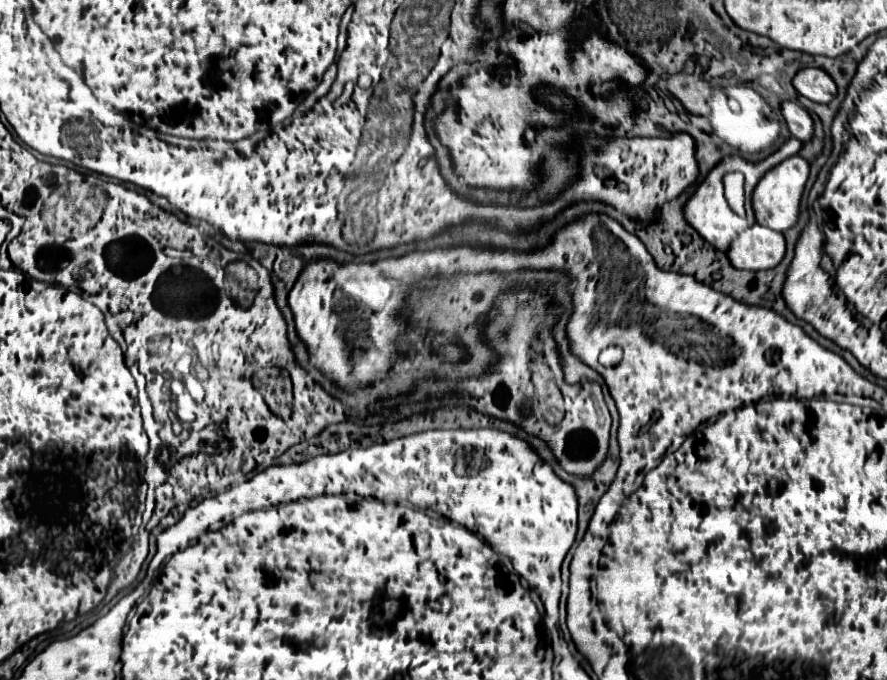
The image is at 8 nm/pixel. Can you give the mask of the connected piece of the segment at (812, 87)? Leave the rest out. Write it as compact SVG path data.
M802 69L794 77L794 87L814 103L830 103L838 93L834 79L822 69Z

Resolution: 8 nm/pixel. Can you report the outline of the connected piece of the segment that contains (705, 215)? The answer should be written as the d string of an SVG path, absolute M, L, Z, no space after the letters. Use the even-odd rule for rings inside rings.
M788 139L774 155L770 155L768 159L764 159L764 161L760 161L760 163L748 163L748 161L740 159L740 157L728 157L726 161L722 161L720 165L716 165L716 167L710 171L710 175L696 187L694 195L690 197L690 201L688 201L686 207L684 207L686 221L688 221L708 243L712 243L716 249L720 249L720 251L726 253L726 251L732 247L734 237L746 229L746 219L738 217L738 215L730 209L730 205L726 203L726 199L724 199L722 177L724 177L726 173L732 173L732 171L744 173L744 175L746 175L746 189L748 189L748 193L752 195L752 191L754 191L754 187L758 185L760 177L764 177L764 173L768 173L768 169L772 169L774 165L780 165L780 163L782 163L784 159L788 159L788 157L798 155L800 149L802 149L802 141Z

